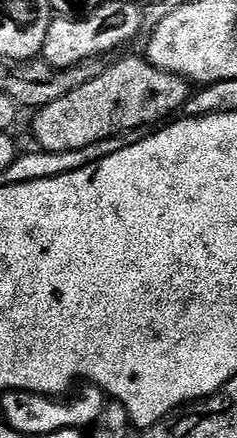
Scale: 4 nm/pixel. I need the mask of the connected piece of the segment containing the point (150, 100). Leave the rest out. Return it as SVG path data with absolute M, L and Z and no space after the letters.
M143 57L124 58L105 68L98 80L74 88L70 96L62 96L54 104L39 107L32 122L32 134L43 153L74 152L99 142L111 142L117 137L115 134L124 134L127 130L155 127L168 120L163 118L170 117L175 110L183 111L189 97L189 83L178 75L154 68Z

